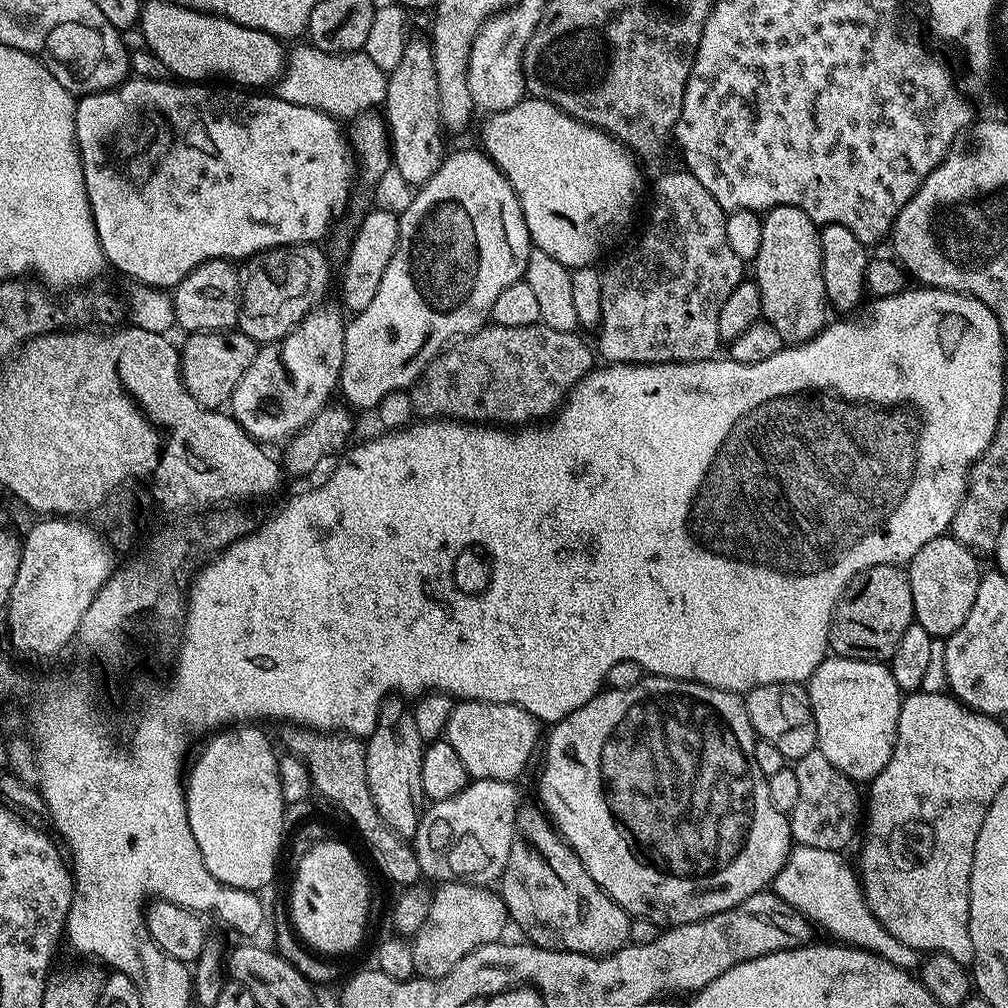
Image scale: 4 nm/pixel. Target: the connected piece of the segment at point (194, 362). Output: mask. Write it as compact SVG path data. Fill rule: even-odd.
M232 330L227 334L196 332L189 335L187 339L184 353L179 353L178 356L184 384L199 404L213 410L223 409L231 401L238 382L242 382L242 374L246 374L246 370L250 370L254 362L258 351L256 341L239 330Z

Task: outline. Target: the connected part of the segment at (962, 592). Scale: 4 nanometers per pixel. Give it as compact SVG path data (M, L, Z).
M945 534L926 542L926 546L922 546L918 554L914 554L914 558L908 561L906 571L910 582L910 594L914 602L912 615L915 623L920 624L922 630L929 632L932 637L953 636L962 626L962 622L966 622L967 616L970 615L970 606L974 606L974 598L978 598L978 586L982 575L982 567L980 568L976 559L978 556L973 549L961 544L955 536Z

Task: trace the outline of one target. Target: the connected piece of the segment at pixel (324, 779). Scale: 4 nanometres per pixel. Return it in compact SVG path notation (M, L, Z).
M305 731L293 734L291 751L302 757L311 787L315 791L317 788L326 799L333 800L356 823L356 828L364 835L365 842L373 848L372 856L376 859L377 866L394 883L414 883L420 874L422 875L420 859L416 856L415 847L407 839L402 838L400 832L393 831L376 809L376 802L366 776L365 745L351 734L320 734L322 736L313 737L311 731Z

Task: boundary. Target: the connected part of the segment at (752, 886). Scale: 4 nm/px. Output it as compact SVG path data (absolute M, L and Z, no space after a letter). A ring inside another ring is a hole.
M648 674L643 678L645 680L640 680L637 684L630 685L629 688L610 689L611 687L609 687L607 690L597 692L594 698L590 698L590 702L586 702L581 708L574 710L566 718L555 721L555 723L551 725L552 733L549 734L548 745L544 748L544 769L540 772L540 800L544 803L545 810L552 815L553 822L551 821L551 823L554 825L559 839L575 852L576 857L582 862L582 866L586 866L590 878L594 878L596 885L600 887L615 904L622 906L633 917L652 920L661 926L689 924L690 922L698 922L699 920L710 918L722 910L730 910L734 906L746 902L746 898L765 891L765 889L775 881L776 876L782 870L782 866L788 861L789 852L791 852L794 847L792 825L789 817L785 815L785 813L774 810L774 802L770 802L768 777L762 774L762 770L758 770L758 766L754 762L754 746L756 745L758 737L756 733L752 731L752 723L750 722L748 711L744 705L743 695L711 688L705 684L698 684L694 680L675 680L673 676L653 676Z

